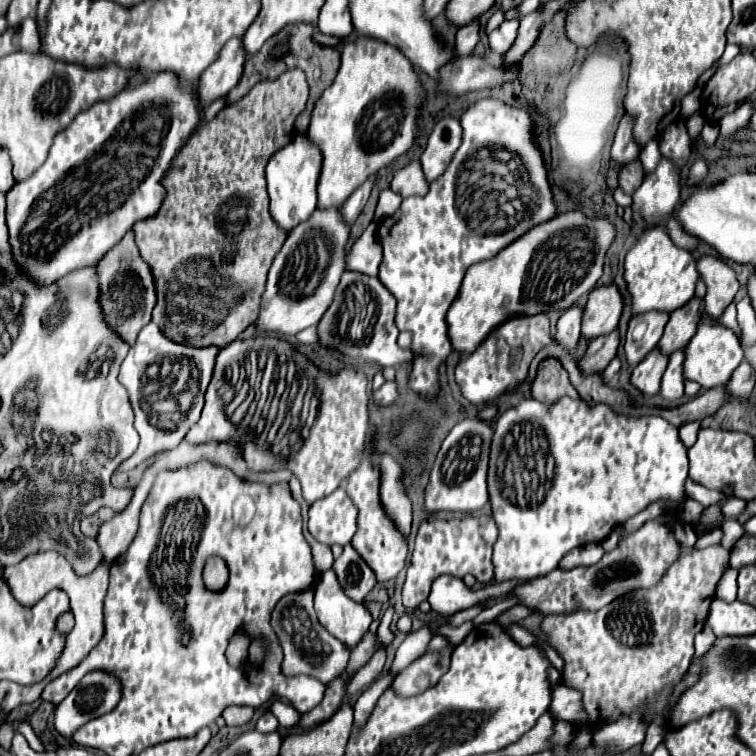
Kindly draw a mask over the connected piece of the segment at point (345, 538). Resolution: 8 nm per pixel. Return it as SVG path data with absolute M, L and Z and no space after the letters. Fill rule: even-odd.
M340 487L332 495L310 505L308 531L324 545L348 545L358 527L358 509Z

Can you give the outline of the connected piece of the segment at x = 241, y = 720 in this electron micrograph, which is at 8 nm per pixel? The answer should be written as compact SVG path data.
M228 707L222 717L226 719L226 725L240 727L240 725L248 723L252 719L252 715L254 715L252 707Z

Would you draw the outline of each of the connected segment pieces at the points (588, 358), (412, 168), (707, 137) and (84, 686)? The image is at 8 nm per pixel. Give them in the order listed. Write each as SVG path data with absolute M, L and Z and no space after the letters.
M618 331L592 339L590 347L586 349L586 355L582 357L582 371L604 371L606 365L616 357L618 345L620 345Z
M412 161L408 163L404 169L400 169L394 175L394 181L390 185L390 189L394 189L398 195L402 197L410 197L410 195L426 195L428 187L426 187L426 177L422 173L420 161Z
M706 121L704 129L702 129L702 139L706 141L706 145L712 145L712 143L716 143L716 137L718 137L718 123Z
M92 671L84 675L70 695L56 707L54 725L58 733L72 737L72 733L84 723L110 713L118 705L120 695L122 685L114 675L106 671Z

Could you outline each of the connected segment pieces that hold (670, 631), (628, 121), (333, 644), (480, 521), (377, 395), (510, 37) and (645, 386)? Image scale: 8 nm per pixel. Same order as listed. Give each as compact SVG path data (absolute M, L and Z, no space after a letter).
M722 545L690 551L680 555L650 589L618 597L600 611L576 609L544 619L542 631L546 631L548 643L566 661L562 683L580 689L584 695L582 701L588 713L586 727L596 729L614 723L634 711L642 699L650 699L650 695L658 691L662 691L662 707L652 713L658 715L666 707L672 693L666 691L666 683L670 683L670 679L678 683L686 673L694 655L696 625L700 631L706 623L716 583L728 559L730 551Z
M624 113L618 123L612 145L612 159L618 163L630 163L638 157L640 149L632 137L632 127L634 127L634 117L630 113Z
M298 593L298 595L288 595L282 599L272 615L272 627L280 639L280 645L284 649L284 663L282 671L286 675L300 675L300 673L310 673L316 679L324 683L332 683L338 679L348 665L350 659L350 649L340 643L336 637L332 637L316 619L314 607L312 607L312 595Z
M476 513L464 517L450 517L438 519L428 517L420 523L414 551L410 557L410 567L406 571L406 581L402 589L402 599L406 609L416 609L422 601L428 599L430 587L434 579L440 575L454 575L462 579L464 575L474 575L480 583L490 583L494 579L494 565L492 565L492 545L496 543L498 527L492 515Z
M386 381L386 383L382 385L382 389L374 391L374 401L376 401L378 405L382 405L382 407L394 405L396 399L398 399L398 387L396 387L396 383L392 383L392 381Z
M504 21L496 31L488 35L490 49L498 55L504 55L516 41L518 35L518 21Z
M658 347L652 349L632 371L632 385L636 385L644 395L654 395L660 391L660 379L666 371L668 355Z

